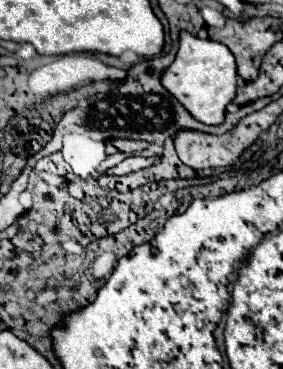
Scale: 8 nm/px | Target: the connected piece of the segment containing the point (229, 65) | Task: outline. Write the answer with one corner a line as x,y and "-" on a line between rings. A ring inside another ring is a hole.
181,32
181,44
175,62
163,72
161,84
203,124
221,124
225,108
237,94
237,66
231,50
213,40
201,40
189,32

